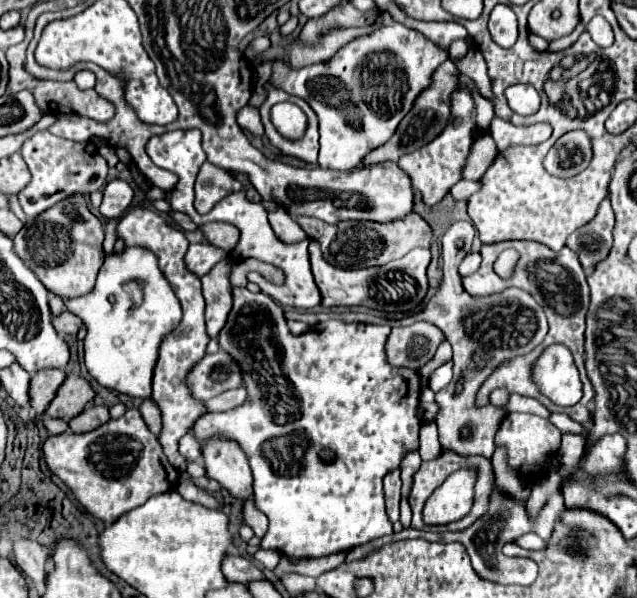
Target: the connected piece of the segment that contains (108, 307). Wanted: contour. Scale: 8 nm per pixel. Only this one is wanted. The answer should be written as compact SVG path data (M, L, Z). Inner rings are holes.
M139 246L125 248L123 254L111 254L105 258L95 288L79 298L65 298L65 308L77 314L85 326L85 366L89 374L105 388L131 398L153 400L151 376L155 368L157 348L167 332L181 320L181 306L171 286L159 272L153 252ZM127 282L137 282L143 292L143 302L133 304L125 292Z

